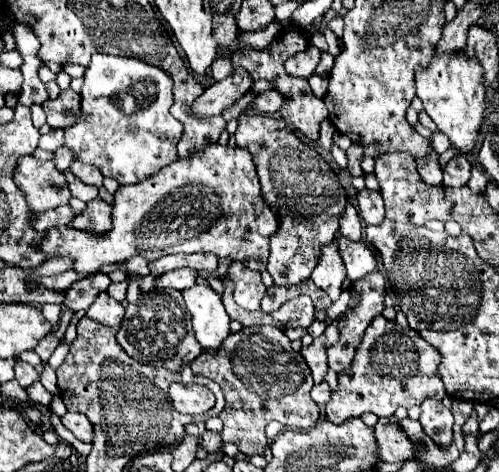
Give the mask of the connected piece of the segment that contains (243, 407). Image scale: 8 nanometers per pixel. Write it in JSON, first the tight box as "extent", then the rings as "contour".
{"extent":[191,326,319,456],"contour":[[[253,326],[253,328],[243,328],[240,332],[231,333],[223,340],[223,344],[217,352],[199,354],[193,360],[191,368],[195,374],[207,376],[221,386],[221,390],[225,394],[225,408],[219,414],[219,418],[223,420],[221,438],[223,438],[223,442],[237,444],[239,450],[247,456],[263,454],[263,448],[267,444],[265,426],[271,420],[283,422],[291,430],[309,430],[319,420],[319,408],[309,396],[309,390],[313,388],[313,378],[309,376],[309,366],[305,364],[303,356],[291,348],[291,340],[283,334],[283,330],[279,330],[275,326]]]}

